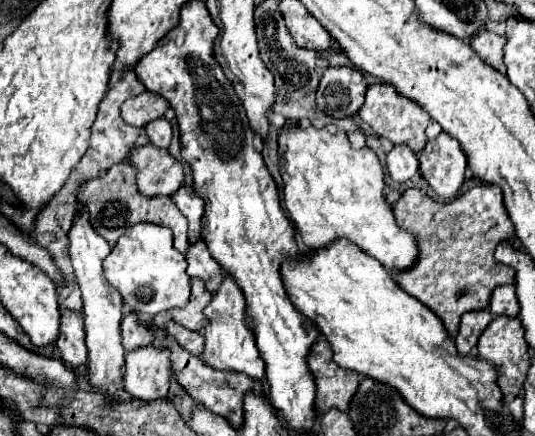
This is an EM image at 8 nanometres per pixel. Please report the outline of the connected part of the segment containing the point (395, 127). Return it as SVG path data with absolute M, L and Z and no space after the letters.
M373 84L367 90L365 96L365 104L359 110L359 116L373 128L373 132L381 138L391 140L393 144L407 144L413 148L413 152L421 152L427 144L427 136L425 136L425 128L431 122L431 116L419 108L415 102L411 102L409 98L397 94L397 90L391 84Z

